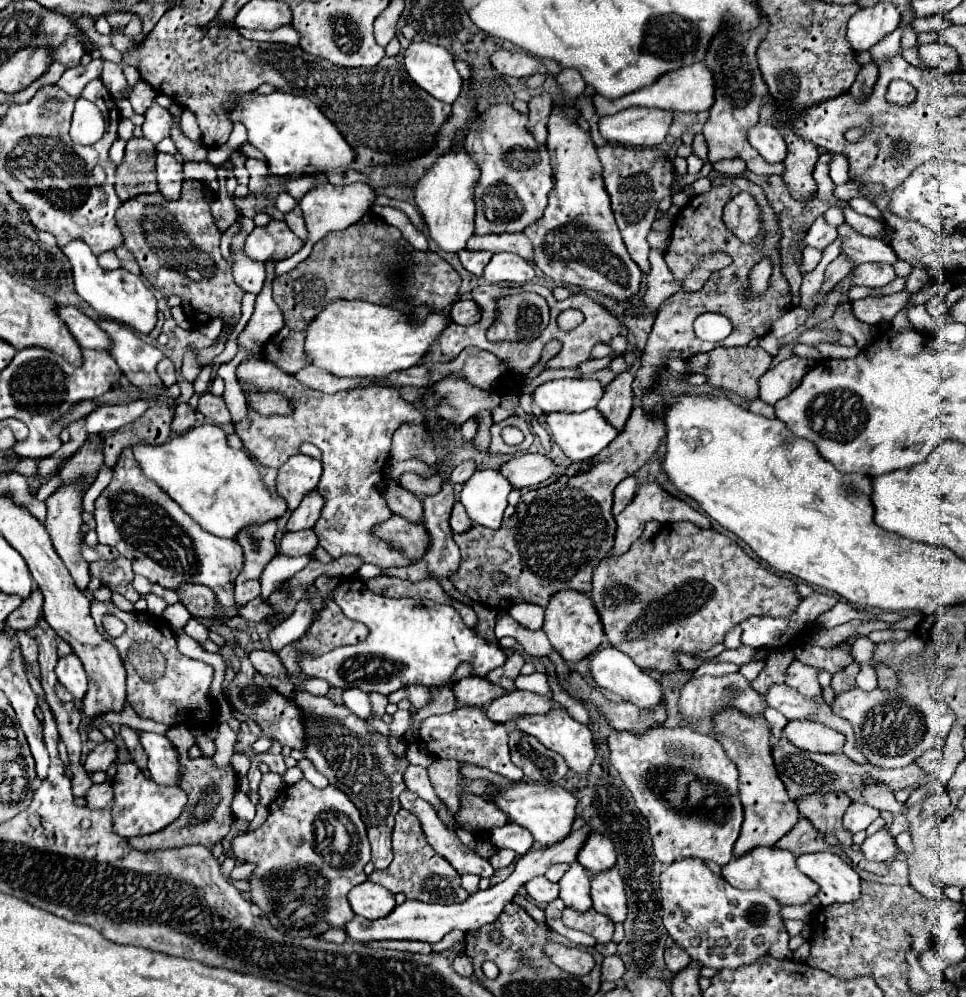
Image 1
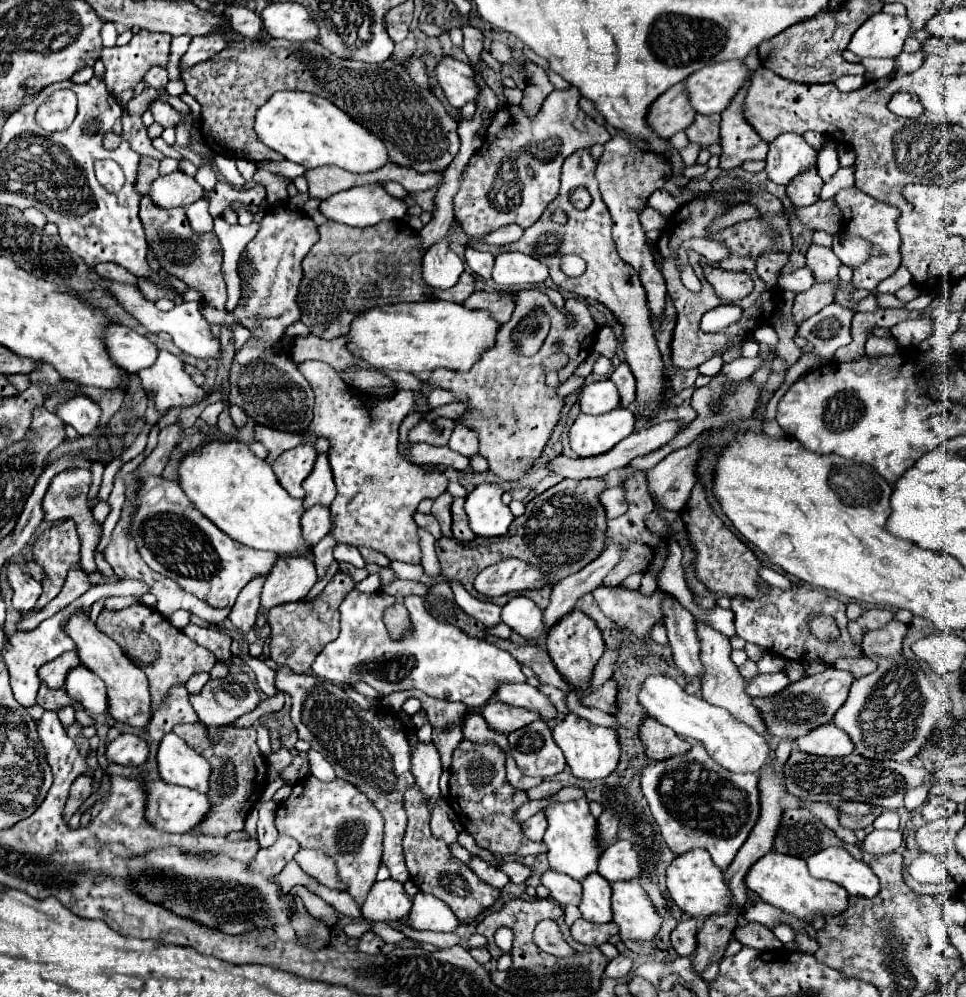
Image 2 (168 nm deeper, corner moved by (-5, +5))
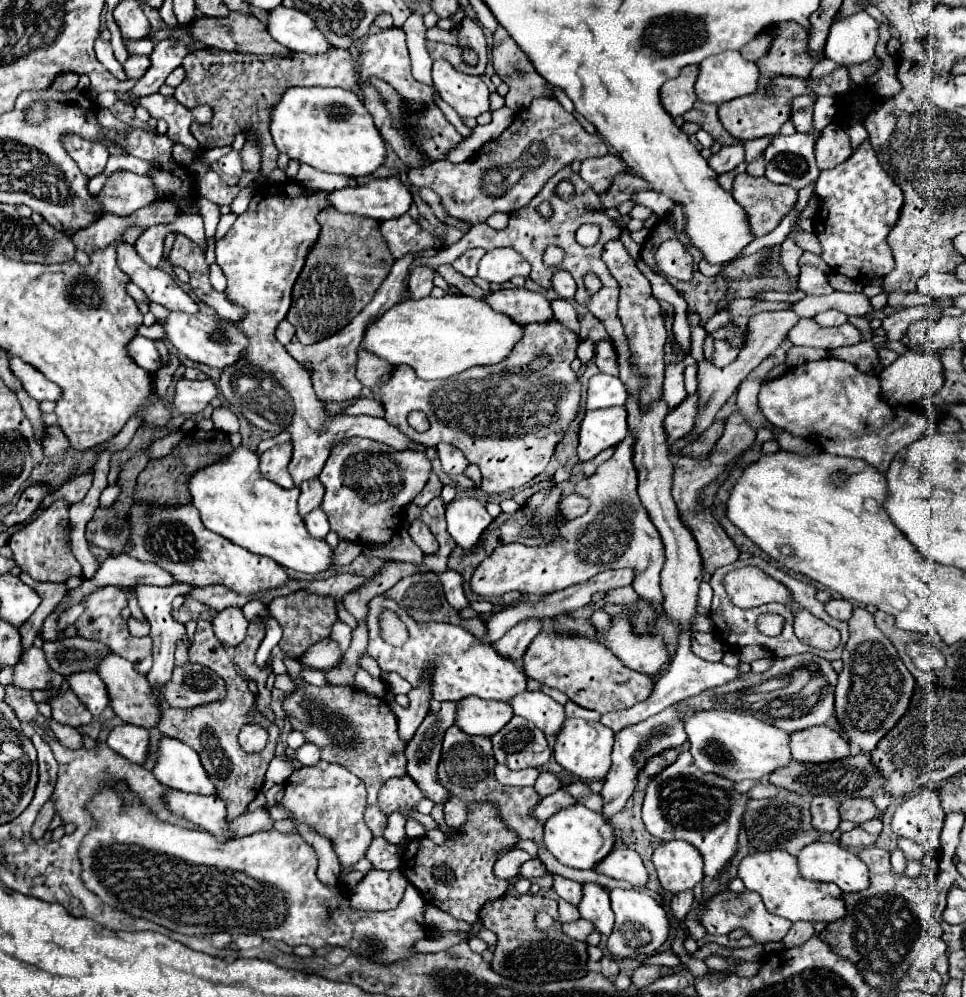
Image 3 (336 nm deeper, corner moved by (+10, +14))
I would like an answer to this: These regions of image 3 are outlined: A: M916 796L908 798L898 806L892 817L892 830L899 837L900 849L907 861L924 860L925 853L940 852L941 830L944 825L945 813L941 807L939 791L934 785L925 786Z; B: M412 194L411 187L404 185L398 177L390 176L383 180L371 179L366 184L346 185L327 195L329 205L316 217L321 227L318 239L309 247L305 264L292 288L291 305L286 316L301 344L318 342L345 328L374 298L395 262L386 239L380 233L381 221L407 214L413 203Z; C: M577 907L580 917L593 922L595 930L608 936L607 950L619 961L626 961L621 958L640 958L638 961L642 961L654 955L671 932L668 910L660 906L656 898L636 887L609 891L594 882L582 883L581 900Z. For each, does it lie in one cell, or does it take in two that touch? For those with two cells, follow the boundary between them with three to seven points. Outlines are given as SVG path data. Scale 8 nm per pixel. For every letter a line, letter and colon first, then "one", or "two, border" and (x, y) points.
A: two, border (899, 837), (912, 839), (925, 852)
B: two, border (328, 205), (331, 205), (341, 213), (373, 217), (380, 221)
C: two, border (609, 891), (609, 902), (614, 920), (608, 935)

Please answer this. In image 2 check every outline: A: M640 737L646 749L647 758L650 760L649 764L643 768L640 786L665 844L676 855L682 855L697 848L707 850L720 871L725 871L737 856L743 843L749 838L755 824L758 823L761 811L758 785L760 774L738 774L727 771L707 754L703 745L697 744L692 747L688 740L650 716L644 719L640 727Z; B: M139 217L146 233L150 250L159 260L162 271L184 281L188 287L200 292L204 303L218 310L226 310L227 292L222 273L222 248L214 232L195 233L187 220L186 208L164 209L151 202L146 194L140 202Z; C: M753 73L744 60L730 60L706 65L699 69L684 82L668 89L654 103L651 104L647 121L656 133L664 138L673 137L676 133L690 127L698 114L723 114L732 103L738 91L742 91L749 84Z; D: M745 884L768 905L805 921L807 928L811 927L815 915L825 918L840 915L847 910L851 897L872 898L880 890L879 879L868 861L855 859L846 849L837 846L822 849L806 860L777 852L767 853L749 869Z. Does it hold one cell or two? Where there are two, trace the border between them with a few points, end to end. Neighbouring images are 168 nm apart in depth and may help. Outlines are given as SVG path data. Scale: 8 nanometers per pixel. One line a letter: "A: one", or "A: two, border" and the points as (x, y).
A: two, border (692, 748), (682, 754), (671, 755), (666, 759), (650, 760)
B: one
C: two, border (684, 82), (687, 98), (698, 113)
D: two, border (806, 860), (807, 870), (812, 876), (836, 882), (850, 897)

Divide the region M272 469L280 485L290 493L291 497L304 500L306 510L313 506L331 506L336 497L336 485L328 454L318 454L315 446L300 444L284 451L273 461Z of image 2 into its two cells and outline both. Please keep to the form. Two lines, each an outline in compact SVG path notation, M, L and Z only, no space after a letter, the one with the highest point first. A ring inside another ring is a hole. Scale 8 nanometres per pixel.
M300 444L284 451L273 461L272 469L275 476L291 497L304 500L306 491L302 484L311 473L317 456L315 446Z
M318 454L315 465L302 486L306 491L304 497L306 510L313 506L331 506L331 502L336 497L336 485L328 454Z

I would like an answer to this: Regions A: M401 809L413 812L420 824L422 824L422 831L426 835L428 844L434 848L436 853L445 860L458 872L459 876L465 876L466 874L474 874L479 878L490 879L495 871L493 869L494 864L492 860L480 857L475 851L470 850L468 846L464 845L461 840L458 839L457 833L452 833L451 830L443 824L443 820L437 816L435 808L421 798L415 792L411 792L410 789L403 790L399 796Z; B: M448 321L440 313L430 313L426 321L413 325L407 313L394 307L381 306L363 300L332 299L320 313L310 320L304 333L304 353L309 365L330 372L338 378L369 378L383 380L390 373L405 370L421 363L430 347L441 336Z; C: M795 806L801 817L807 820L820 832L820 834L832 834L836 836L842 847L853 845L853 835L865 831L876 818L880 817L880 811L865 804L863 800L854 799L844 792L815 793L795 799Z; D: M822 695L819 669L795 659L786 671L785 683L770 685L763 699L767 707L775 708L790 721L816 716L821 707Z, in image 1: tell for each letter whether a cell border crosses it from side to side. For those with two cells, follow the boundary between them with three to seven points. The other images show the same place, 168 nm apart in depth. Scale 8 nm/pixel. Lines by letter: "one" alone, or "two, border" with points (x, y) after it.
A: one
B: one
C: two, border (854, 800), (849, 804), (842, 817), (842, 825), (853, 834)
D: two, border (784, 683), (794, 687), (804, 695), (814, 696), (821, 691)

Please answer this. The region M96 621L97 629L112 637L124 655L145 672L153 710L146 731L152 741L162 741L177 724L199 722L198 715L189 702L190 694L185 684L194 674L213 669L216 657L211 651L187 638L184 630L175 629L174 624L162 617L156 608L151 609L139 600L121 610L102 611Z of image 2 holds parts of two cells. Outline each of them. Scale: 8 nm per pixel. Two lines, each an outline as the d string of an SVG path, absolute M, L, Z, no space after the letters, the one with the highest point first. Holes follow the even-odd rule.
M139 600L121 610L102 611L96 621L97 629L112 637L124 655L145 672L153 711L176 683L186 684L194 674L210 672L216 664L216 657L211 651L187 638L184 630L175 629L174 624L162 617L156 608L151 609Z
M176 683L167 692L166 699L154 709L146 731L152 741L160 742L177 724L198 723L198 715L189 702L185 684Z

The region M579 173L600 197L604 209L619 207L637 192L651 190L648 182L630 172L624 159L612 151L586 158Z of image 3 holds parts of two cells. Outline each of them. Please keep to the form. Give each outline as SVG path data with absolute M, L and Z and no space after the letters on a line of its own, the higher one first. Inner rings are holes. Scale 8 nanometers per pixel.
M610 151L603 155L586 158L580 164L580 177L587 182L598 197L603 197L611 189L611 184L621 173L629 173L624 159Z
M621 173L619 177L611 184L611 189L600 197L604 209L619 207L623 202L627 202L636 194L641 191L649 191L650 186L648 182L644 181L634 173Z

